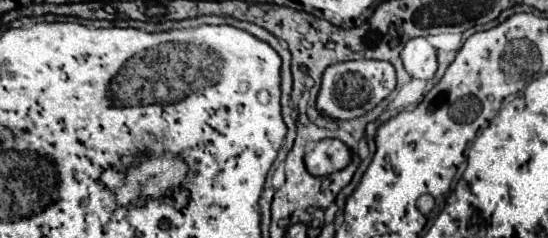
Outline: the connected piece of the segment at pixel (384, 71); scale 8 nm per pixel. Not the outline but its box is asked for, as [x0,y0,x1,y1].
[316,59,396,119]

